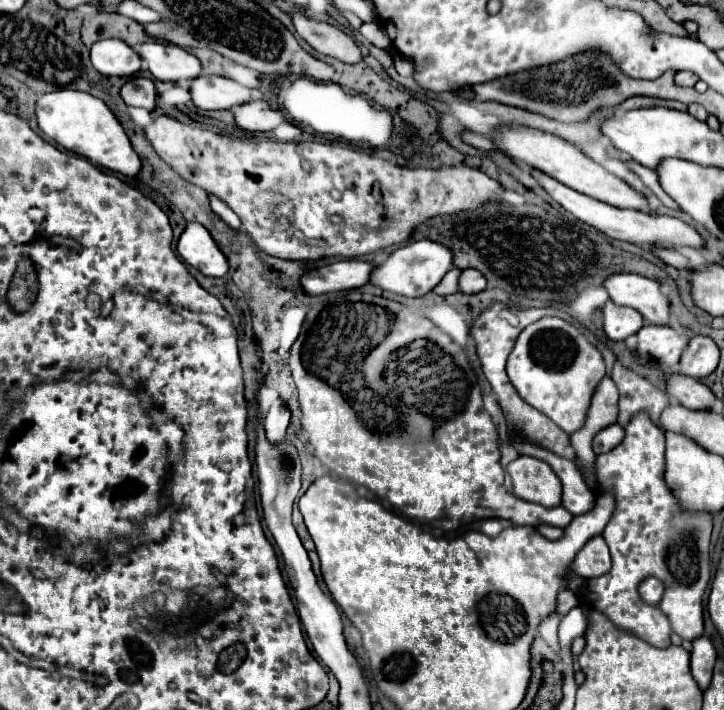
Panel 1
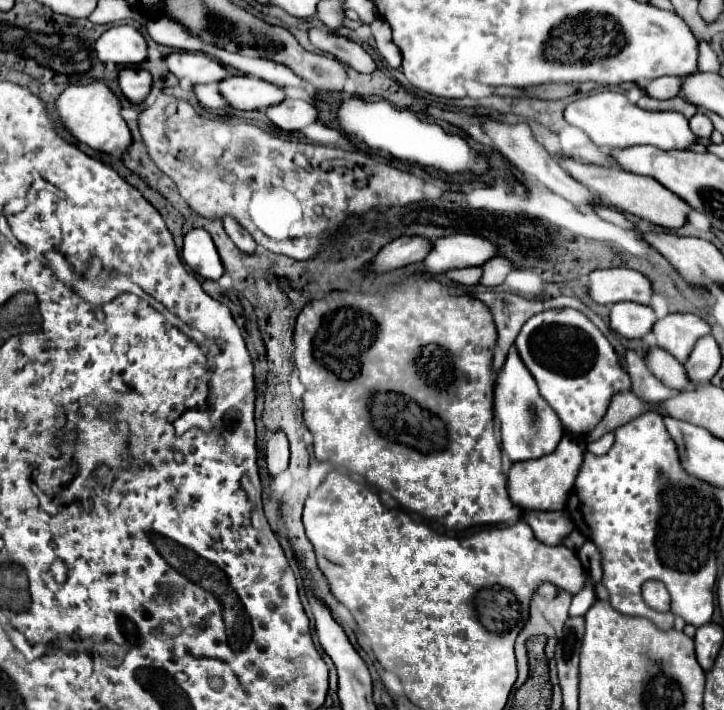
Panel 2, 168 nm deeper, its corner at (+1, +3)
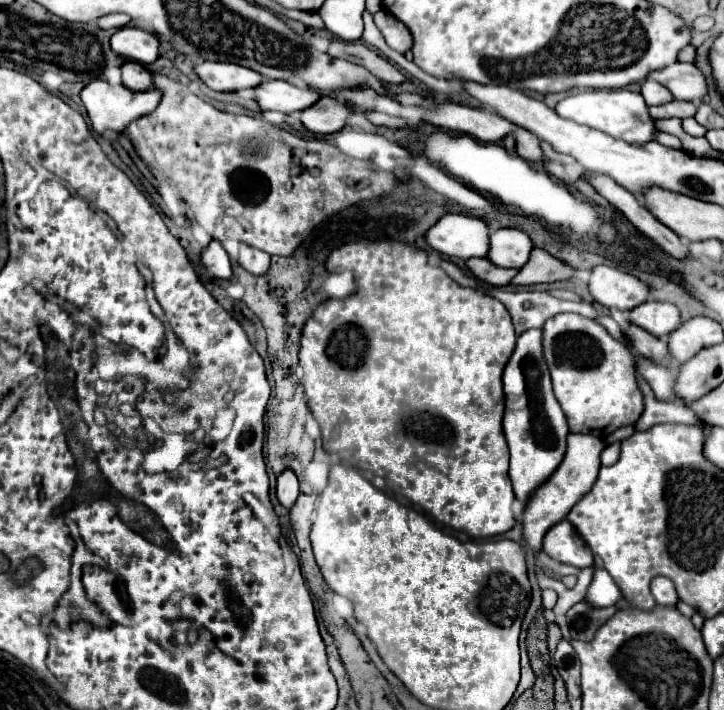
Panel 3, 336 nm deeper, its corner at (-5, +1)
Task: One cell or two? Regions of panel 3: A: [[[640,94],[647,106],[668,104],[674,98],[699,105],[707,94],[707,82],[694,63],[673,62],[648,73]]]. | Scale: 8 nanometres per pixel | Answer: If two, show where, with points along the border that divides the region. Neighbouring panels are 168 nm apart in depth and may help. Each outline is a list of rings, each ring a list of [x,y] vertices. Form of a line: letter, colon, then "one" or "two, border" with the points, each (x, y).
A: two, border (646, 79), (652, 79), (655, 82), (661, 83), (672, 95)

